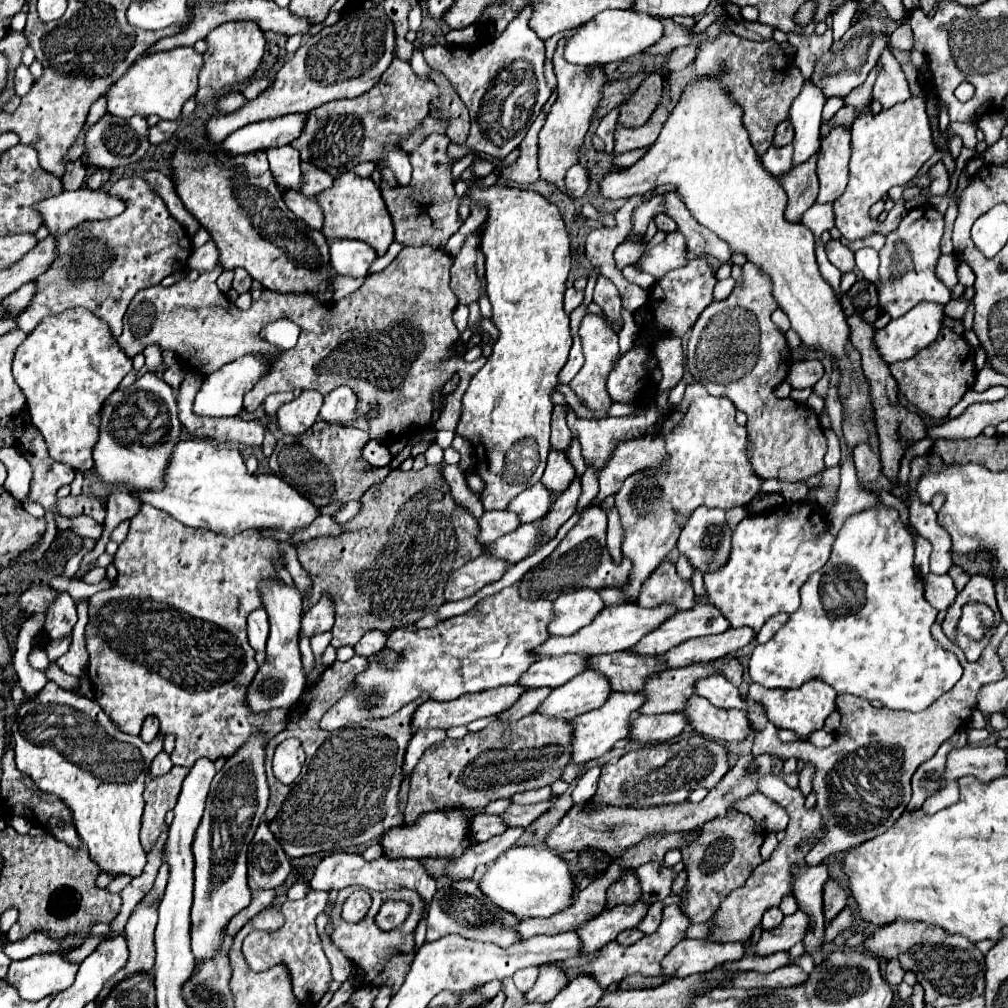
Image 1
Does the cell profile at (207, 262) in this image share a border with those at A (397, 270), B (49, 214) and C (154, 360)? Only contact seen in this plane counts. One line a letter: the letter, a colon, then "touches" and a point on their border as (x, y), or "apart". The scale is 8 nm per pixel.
A: touches (210, 270)
B: apart
C: apart

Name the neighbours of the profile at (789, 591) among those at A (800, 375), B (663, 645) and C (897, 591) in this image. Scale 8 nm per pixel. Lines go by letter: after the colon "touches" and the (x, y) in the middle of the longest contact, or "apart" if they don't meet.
A: apart
B: touches (721, 613)
C: touches (810, 576)

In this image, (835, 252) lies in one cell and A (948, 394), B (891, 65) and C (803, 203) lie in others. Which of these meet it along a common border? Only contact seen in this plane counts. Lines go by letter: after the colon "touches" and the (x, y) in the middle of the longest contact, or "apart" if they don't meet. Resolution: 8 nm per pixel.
A: apart
B: apart
C: apart

